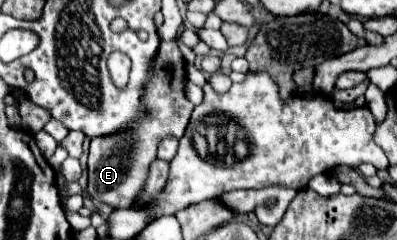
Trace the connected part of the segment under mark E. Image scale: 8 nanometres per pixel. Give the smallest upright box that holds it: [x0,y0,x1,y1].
[86,40,194,208]

